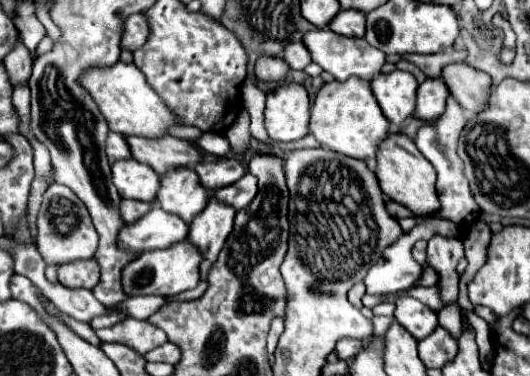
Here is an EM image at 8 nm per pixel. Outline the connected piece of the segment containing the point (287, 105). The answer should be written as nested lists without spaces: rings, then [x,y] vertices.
[[[281,84],[267,94],[265,128],[275,142],[301,140],[309,132],[311,100],[303,84]]]

